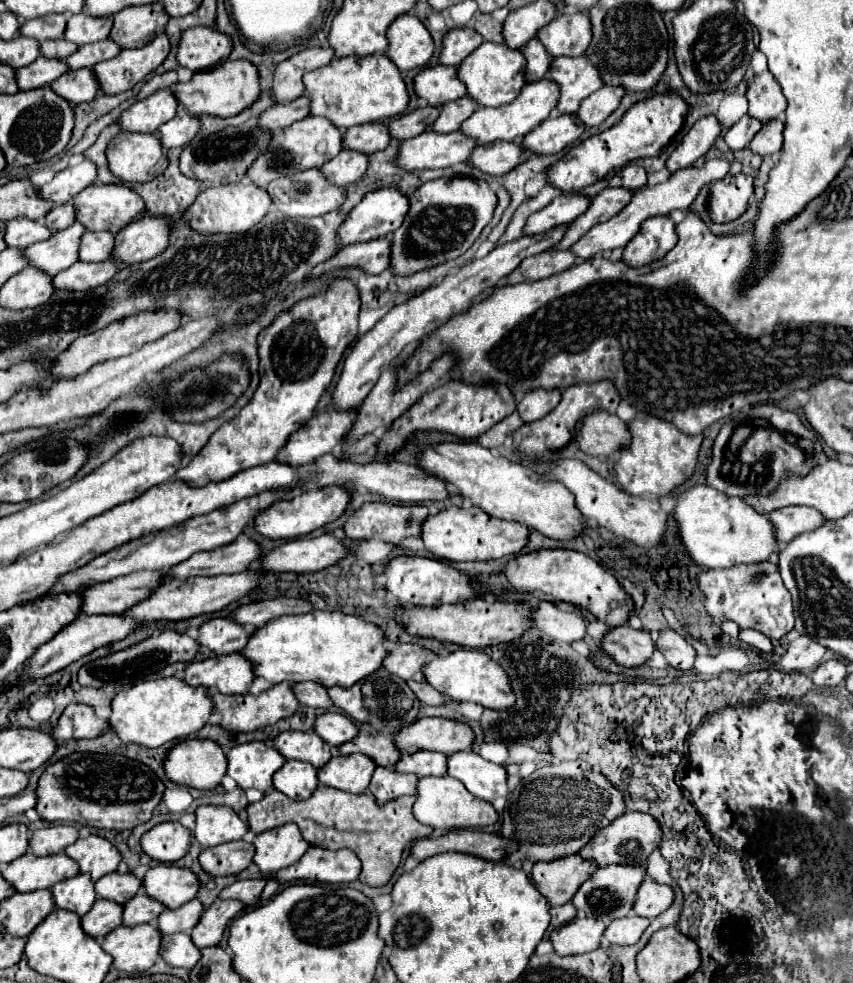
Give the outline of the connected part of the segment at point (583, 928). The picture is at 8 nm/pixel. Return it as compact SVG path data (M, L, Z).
M576 918L564 924L564 928L556 928L550 934L550 942L554 952L560 956L574 956L592 952L600 946L600 936L606 926L596 918Z

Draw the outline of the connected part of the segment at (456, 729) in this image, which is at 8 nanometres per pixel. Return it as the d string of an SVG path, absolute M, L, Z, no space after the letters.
M422 718L406 728L402 728L394 744L400 748L402 754L412 754L420 750L442 752L446 756L468 750L472 746L474 734L468 724L444 718Z

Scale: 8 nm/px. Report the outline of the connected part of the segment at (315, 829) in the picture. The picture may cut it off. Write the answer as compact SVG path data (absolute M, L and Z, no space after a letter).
M318 786L308 800L290 800L278 790L264 794L262 800L248 804L248 828L252 834L260 834L278 828L286 822L296 822L304 840L318 848L352 848L362 862L360 880L368 886L386 884L400 856L408 844L432 834L432 828L420 824L412 814L414 796L400 796L384 806L378 806L370 794L348 794L336 788Z

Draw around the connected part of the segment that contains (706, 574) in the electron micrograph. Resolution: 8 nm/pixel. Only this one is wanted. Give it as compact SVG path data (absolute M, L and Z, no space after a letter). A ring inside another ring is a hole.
M766 560L764 564L752 564L752 566L736 566L726 570L702 570L698 576L698 588L706 596L704 606L708 616L714 622L732 620L740 628L752 628L768 638L780 640L794 628L794 614L792 614L792 600L790 592L784 588L778 566ZM756 574L762 574L762 578L756 578Z

